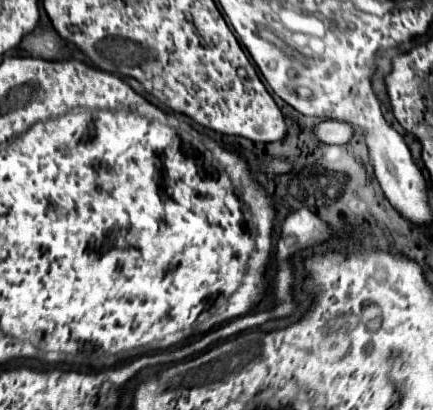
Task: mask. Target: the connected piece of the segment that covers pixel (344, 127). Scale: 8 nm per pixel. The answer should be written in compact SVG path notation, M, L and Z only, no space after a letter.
M325 120L315 130L315 136L323 144L347 144L353 138L353 126L347 122L337 120Z

